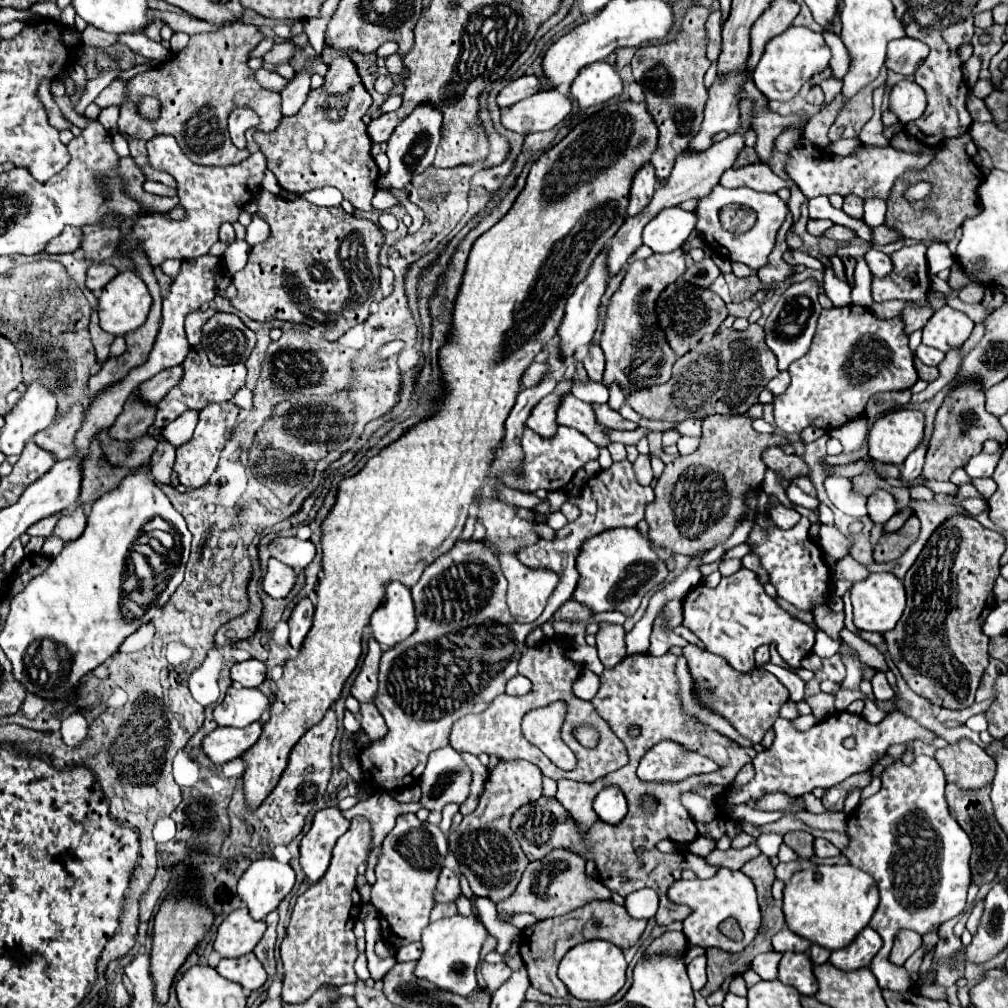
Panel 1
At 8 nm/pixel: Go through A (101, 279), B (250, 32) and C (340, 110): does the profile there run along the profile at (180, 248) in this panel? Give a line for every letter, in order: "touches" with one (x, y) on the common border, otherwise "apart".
A: apart
B: touches (187, 154)
C: touches (265, 159)

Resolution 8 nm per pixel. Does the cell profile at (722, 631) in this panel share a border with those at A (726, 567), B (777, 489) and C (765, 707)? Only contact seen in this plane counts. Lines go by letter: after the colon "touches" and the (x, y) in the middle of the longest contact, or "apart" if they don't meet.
A: touches (733, 573)
B: apart
C: touches (729, 662)

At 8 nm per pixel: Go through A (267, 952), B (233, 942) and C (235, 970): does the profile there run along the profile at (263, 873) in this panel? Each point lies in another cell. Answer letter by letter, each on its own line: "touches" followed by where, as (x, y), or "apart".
A: touches (269, 913)
B: touches (251, 916)
C: apart

